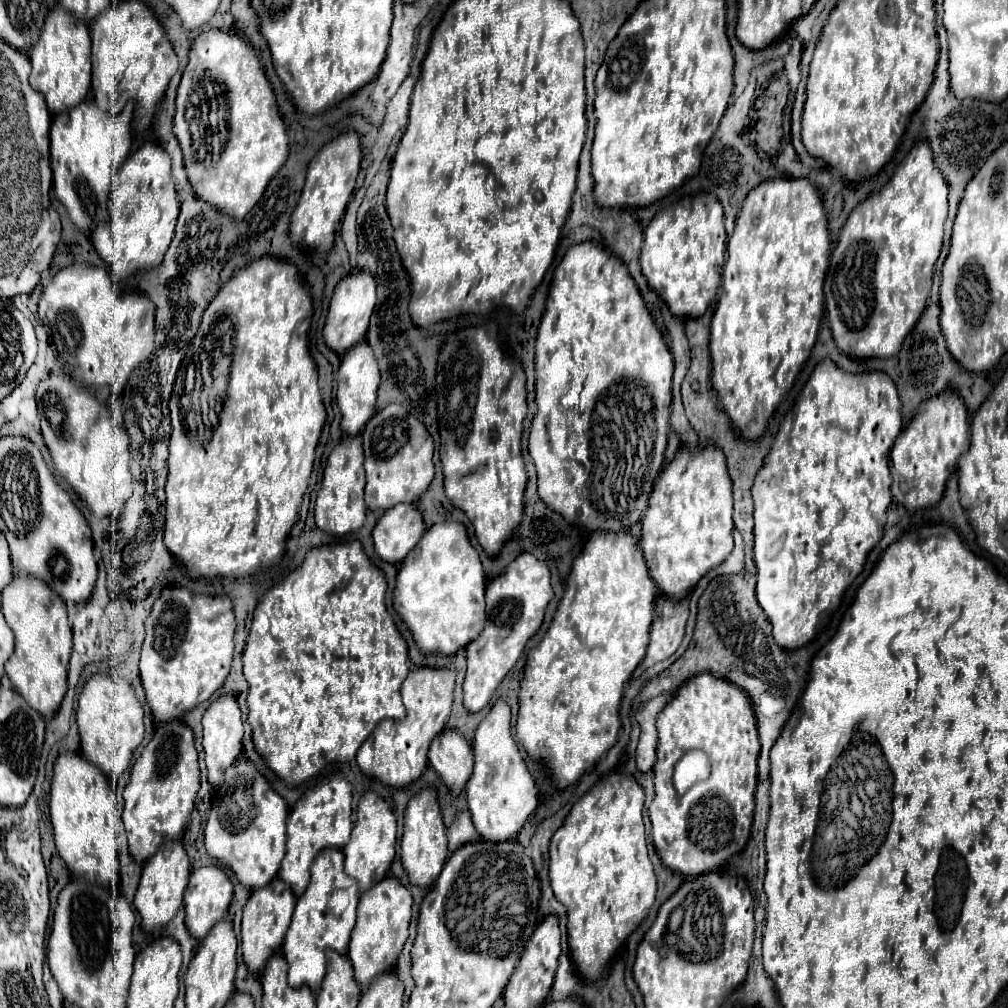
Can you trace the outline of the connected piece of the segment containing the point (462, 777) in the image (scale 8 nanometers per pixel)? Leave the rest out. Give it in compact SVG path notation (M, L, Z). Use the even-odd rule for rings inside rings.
M444 729L444 733L432 741L428 757L430 765L452 795L462 793L474 767L472 747L464 735L454 729Z

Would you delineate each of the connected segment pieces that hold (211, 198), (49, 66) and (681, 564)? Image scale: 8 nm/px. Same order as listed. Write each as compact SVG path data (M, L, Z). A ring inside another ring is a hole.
M208 29L196 37L190 51L190 61L178 85L172 131L180 143L188 181L198 199L206 201L212 209L230 215L232 219L244 219L248 215L248 211L262 199L266 185L288 157L286 125L276 109L276 97L264 75L258 53L246 43L244 37L232 31Z
M56 7L44 21L38 43L30 49L30 87L44 95L46 107L50 113L58 115L74 105L82 103L90 95L90 31L86 25L76 25L72 17L66 15L66 9Z
M712 443L696 451L688 451L686 447L682 447L676 459L658 475L648 501L648 511L642 517L640 545L648 565L648 573L656 583L660 595L674 597L674 601L678 601L678 597L686 597L710 569L726 561L732 549L732 529L732 481L728 477L722 451Z

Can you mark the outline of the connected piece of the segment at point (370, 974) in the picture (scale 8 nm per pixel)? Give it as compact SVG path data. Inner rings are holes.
M386 877L380 883L376 883L370 891L360 895L358 917L348 947L348 959L354 969L354 979L362 987L362 991L370 987L374 977L382 975L384 971L392 971L396 967L396 961L408 939L410 919L412 919L412 895L396 877Z

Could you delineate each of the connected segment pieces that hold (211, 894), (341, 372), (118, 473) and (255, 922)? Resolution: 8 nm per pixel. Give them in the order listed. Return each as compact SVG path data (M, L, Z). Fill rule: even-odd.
M216 865L194 869L184 893L186 927L190 935L204 939L206 933L226 917L230 899L232 881L222 869Z
M366 341L354 345L344 357L342 357L342 363L340 363L340 369L338 369L338 389L336 389L336 401L338 401L338 407L340 407L340 413L342 413L342 421L340 421L340 429L346 437L352 437L352 435L358 435L366 421L374 415L374 405L376 405L376 391L378 391L378 385L380 385L380 369L378 369L378 363L376 363L376 357L370 349L370 345Z
M48 375L48 379L40 383L36 399L42 419L42 437L46 441L46 447L50 449L52 465L58 471L58 475L68 481L68 485L78 493L82 501L86 501L86 507L96 517L118 517L124 511L126 499L132 495L128 433L110 417L106 405L92 391L88 391L80 383L70 381L66 375Z
M280 877L270 881L270 885L252 891L242 917L242 955L250 973L258 975L264 969L266 961L282 947L286 929L290 927L292 921L294 905L296 905L296 897Z

